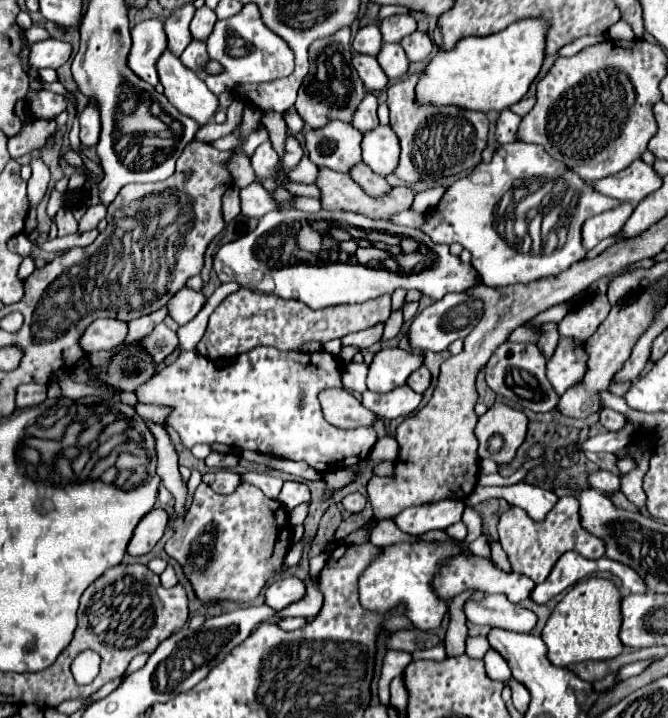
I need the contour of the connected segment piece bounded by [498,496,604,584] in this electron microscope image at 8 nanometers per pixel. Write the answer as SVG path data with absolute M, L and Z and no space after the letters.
M574 496L558 500L556 506L548 512L548 516L542 522L532 522L520 508L506 510L498 522L498 540L504 548L504 552L508 554L512 572L524 574L530 580L534 580L536 584L546 580L546 576L550 574L556 560L568 550L576 550L584 558L602 558L604 556L602 540L584 532L584 528L580 526L578 504L576 504Z

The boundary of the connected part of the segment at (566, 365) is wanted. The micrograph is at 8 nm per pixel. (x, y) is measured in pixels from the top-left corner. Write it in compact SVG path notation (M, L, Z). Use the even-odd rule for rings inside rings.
M560 338L560 342L562 348L558 348L552 360L548 360L548 370L546 370L546 376L554 392L558 392L558 396L562 396L570 386L582 380L586 372L584 346L580 346L580 342L572 338Z

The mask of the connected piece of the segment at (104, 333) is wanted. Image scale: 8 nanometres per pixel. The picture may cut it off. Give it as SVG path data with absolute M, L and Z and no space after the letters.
M102 318L92 322L80 344L86 352L96 352L96 350L112 350L124 342L128 336L128 324L118 320L118 318Z

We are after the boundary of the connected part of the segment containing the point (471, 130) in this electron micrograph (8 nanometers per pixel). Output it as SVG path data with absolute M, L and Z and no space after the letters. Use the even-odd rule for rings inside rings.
M420 72L404 76L400 82L388 86L390 126L400 138L402 154L396 176L408 186L422 180L438 180L446 176L472 170L486 148L490 122L484 112L462 112L458 108L420 108L414 102L414 86Z

